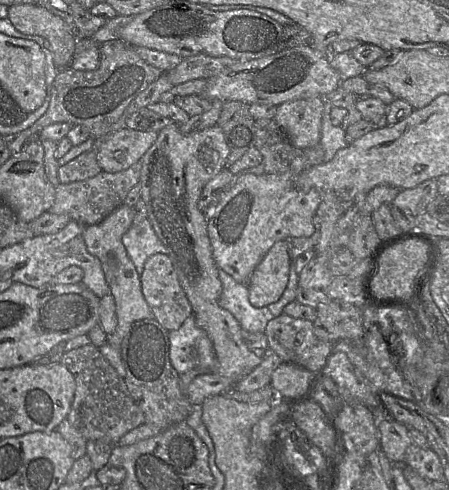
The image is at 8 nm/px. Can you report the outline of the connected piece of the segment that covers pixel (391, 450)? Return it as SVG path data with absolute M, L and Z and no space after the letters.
M381 417L377 423L380 449L393 464L405 464L407 448L413 443L409 429L390 417Z

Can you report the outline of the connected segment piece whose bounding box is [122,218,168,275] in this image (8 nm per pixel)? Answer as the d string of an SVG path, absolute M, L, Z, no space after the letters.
M148 218L132 224L122 236L123 245L139 275L143 273L146 260L156 253L168 255L168 249L156 235Z

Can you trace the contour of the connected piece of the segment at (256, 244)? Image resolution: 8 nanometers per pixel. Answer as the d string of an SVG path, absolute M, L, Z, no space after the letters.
M246 174L213 210L207 210L213 258L217 266L238 283L247 284L256 266L277 241L313 234L313 216L322 201L321 196L315 188L308 191L296 188L295 177L291 174Z

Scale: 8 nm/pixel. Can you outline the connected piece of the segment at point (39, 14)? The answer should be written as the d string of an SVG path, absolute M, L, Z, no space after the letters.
M31 4L10 6L8 19L17 31L48 41L58 70L70 67L76 54L77 39L63 19L39 5Z

